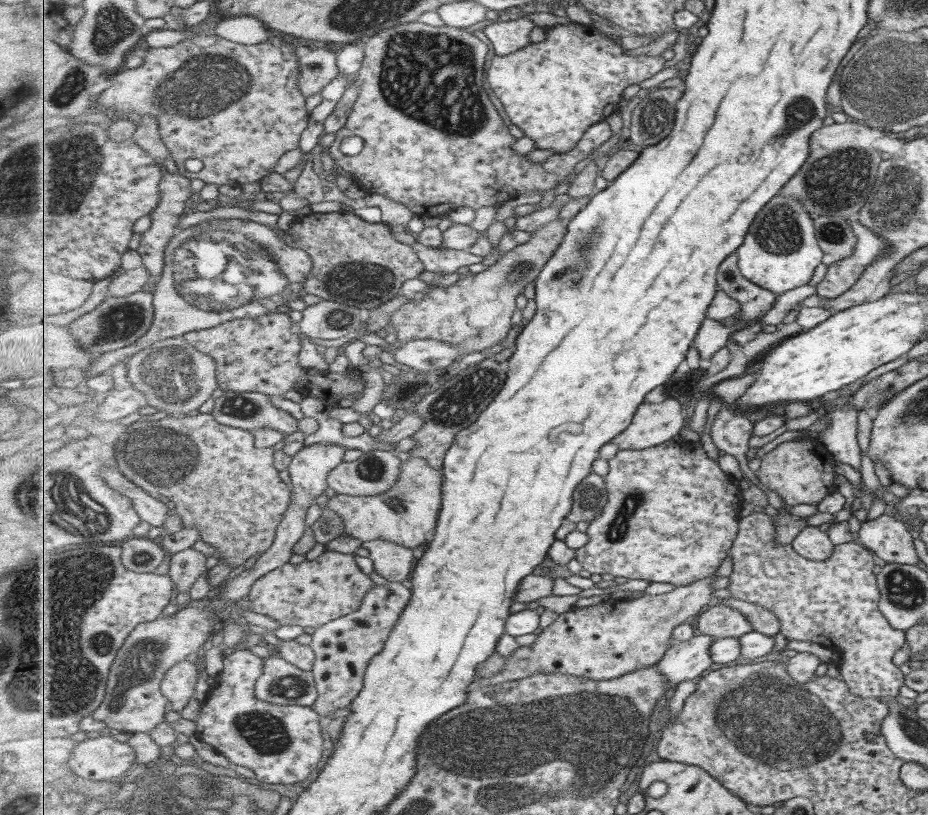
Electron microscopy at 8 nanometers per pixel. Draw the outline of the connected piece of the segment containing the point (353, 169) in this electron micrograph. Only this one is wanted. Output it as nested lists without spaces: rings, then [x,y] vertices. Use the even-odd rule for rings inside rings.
[[[416,21],[413,23],[401,24],[400,26],[389,28],[380,31],[380,34],[376,34],[366,40],[366,56],[361,72],[353,79],[358,82],[358,87],[362,89],[360,92],[360,99],[355,106],[355,110],[348,120],[348,124],[336,134],[337,139],[331,146],[331,160],[334,160],[336,166],[342,166],[346,173],[353,176],[354,179],[371,194],[382,194],[396,202],[400,202],[408,206],[416,215],[421,216],[445,216],[450,211],[454,211],[457,208],[468,207],[474,208],[476,211],[482,207],[494,206],[499,207],[501,204],[506,203],[508,200],[512,200],[519,194],[526,194],[526,192],[539,192],[542,196],[548,194],[548,190],[556,188],[557,184],[560,184],[562,180],[566,180],[582,160],[594,155],[594,152],[598,148],[602,148],[604,144],[608,143],[610,138],[614,136],[612,132],[612,126],[610,122],[602,122],[594,125],[586,134],[585,139],[578,144],[577,148],[574,148],[572,152],[568,154],[555,154],[551,156],[547,161],[543,163],[534,163],[530,161],[528,156],[520,156],[514,148],[514,144],[518,142],[518,138],[510,132],[508,124],[504,124],[504,118],[502,114],[498,112],[498,108],[494,106],[488,90],[484,88],[484,78],[486,78],[486,60],[488,60],[488,54],[490,54],[490,46],[478,38],[470,29],[456,28],[453,26],[444,25],[428,25],[422,22]],[[352,136],[358,136],[365,142],[363,151],[357,156],[345,156],[342,152],[342,140],[350,138]]]

